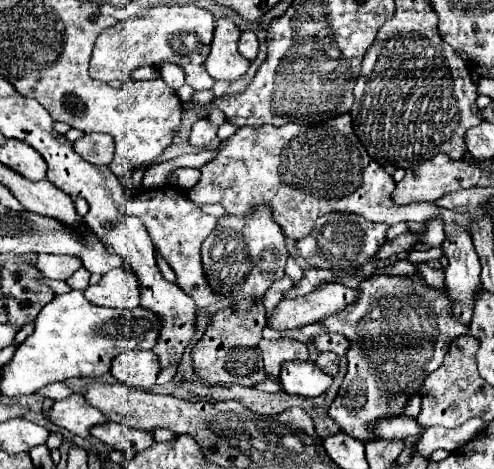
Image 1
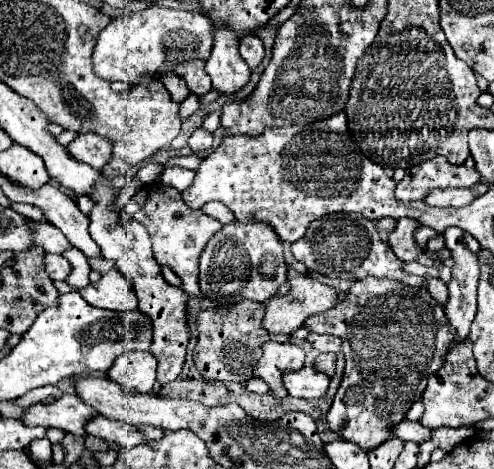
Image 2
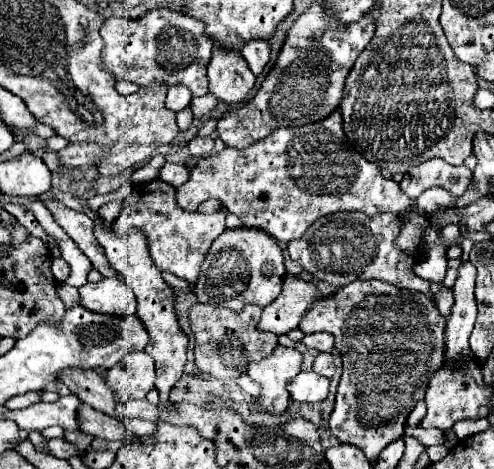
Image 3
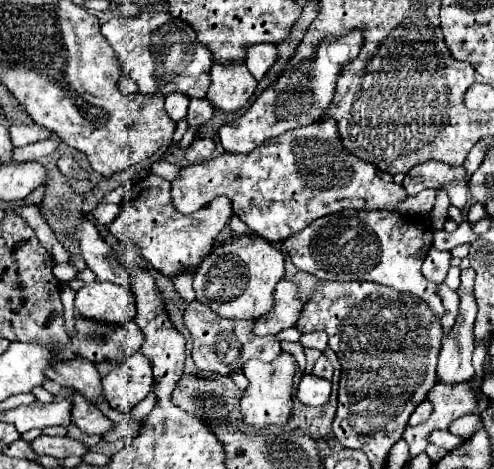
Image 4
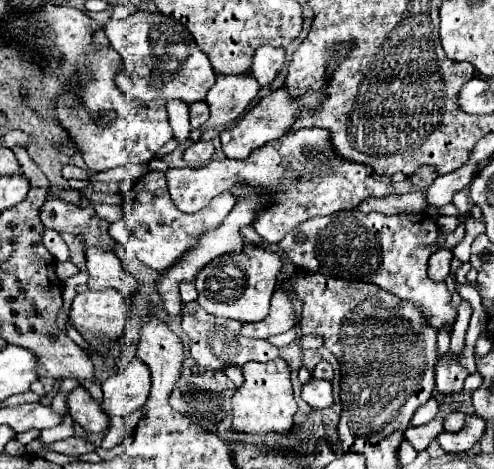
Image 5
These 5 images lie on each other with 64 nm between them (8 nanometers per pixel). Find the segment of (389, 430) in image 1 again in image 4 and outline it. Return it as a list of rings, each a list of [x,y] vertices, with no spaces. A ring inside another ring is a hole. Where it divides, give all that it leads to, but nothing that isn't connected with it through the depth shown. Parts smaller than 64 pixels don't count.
[[[436,430],[436,432],[432,432],[430,442],[436,444],[436,446],[442,446],[442,448],[446,448],[446,450],[452,450],[452,448],[464,444],[464,438],[454,436],[454,434],[450,434],[448,430]]]

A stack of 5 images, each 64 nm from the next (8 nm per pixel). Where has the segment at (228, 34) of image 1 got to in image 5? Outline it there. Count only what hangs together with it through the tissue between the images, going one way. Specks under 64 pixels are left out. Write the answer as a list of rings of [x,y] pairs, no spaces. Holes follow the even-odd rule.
[[[216,76],[216,84],[206,96],[210,108],[208,126],[226,126],[236,120],[256,98],[260,84],[254,76]]]

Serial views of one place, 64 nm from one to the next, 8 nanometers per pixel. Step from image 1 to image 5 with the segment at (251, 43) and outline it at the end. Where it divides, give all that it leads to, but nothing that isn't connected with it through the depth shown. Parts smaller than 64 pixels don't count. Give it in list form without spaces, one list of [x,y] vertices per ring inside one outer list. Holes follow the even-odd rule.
[[[272,46],[258,48],[252,64],[252,76],[258,80],[258,84],[268,86],[282,70],[284,60],[286,60],[286,54],[282,48],[272,48]]]

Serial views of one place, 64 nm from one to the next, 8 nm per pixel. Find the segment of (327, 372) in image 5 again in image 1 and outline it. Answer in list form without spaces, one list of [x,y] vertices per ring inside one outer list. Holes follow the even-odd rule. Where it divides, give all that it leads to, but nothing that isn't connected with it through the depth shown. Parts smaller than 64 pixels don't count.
[[[322,352],[322,354],[318,356],[318,360],[316,360],[316,366],[318,366],[320,370],[324,370],[326,374],[334,376],[334,374],[338,372],[338,356],[332,354],[332,352]]]

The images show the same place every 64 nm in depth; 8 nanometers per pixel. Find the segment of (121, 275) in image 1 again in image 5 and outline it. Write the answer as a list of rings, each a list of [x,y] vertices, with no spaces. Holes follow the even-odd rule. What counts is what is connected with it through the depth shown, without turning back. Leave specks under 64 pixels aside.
[[[108,288],[108,290],[100,290],[100,292],[88,290],[84,294],[78,294],[72,302],[68,322],[90,342],[92,348],[98,350],[98,348],[104,348],[106,344],[118,340],[124,334],[126,318],[128,318],[128,304],[126,304],[124,296],[118,290]]]

